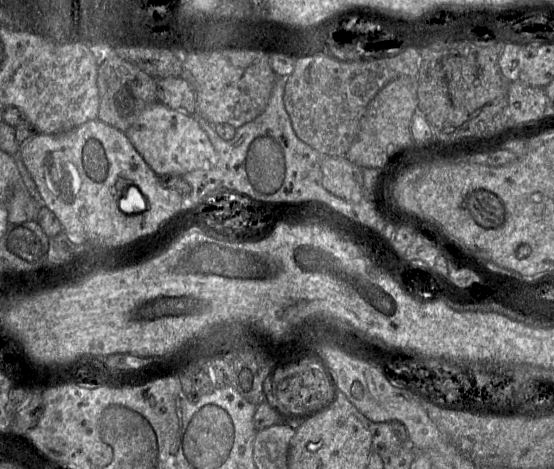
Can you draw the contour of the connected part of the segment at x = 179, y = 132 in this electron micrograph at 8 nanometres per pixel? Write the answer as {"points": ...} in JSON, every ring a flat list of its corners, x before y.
{"points":[[157,101,147,106,125,132,126,137,156,175,179,175,212,168,217,153,194,116]]}

